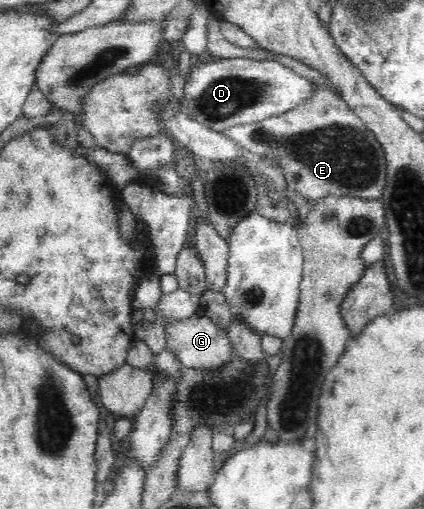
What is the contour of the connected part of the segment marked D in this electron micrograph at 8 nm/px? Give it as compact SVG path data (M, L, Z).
M230 58L199 63L194 66L188 83L184 86L185 102L180 110L210 130L223 132L225 128L248 123L259 123L285 111L296 109L308 103L316 93L311 80L275 60L254 60L251 58Z

